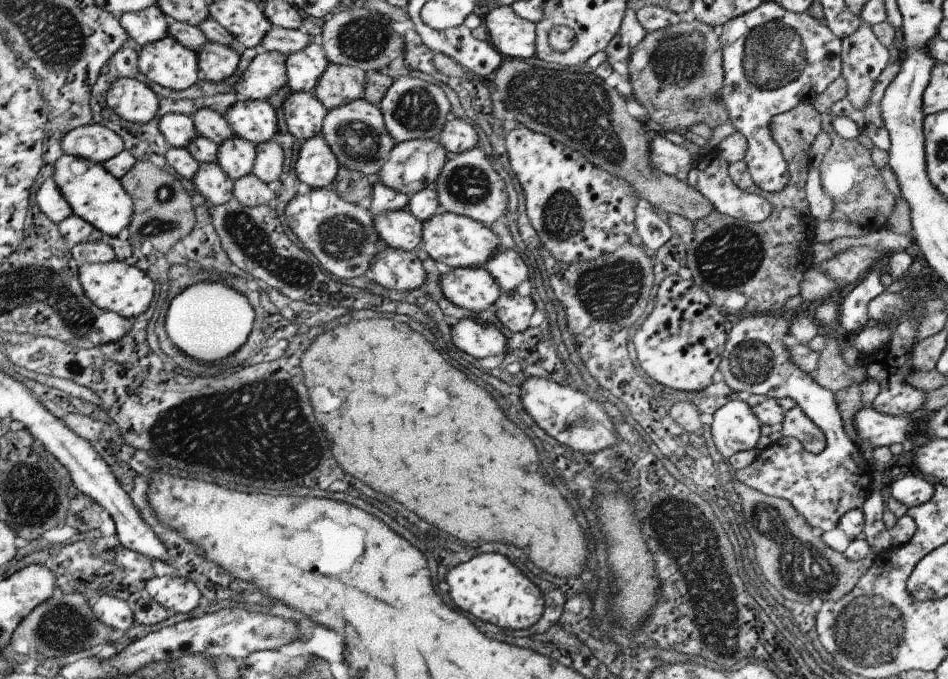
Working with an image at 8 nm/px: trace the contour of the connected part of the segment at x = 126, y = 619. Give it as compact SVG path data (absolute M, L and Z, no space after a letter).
M113 594L102 595L98 600L91 603L95 617L114 630L128 630L134 624L135 618L132 606Z

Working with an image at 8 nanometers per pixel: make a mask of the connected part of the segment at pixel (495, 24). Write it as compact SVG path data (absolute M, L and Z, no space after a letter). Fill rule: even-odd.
M510 5L496 6L491 8L490 12L484 17L486 22L487 34L490 35L491 45L502 55L504 58L510 56L513 59L526 60L531 56L535 56L536 48L536 33L535 22L526 20L518 16Z

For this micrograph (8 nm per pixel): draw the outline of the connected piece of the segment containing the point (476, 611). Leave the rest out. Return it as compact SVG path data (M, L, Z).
M480 554L448 572L450 596L454 604L484 622L506 630L521 631L534 626L545 609L544 594L538 586L502 554Z

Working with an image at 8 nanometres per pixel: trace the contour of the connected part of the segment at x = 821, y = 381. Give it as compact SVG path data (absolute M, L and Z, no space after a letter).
M825 337L826 348L819 354L813 379L822 388L833 393L848 388L854 383L860 385L866 380L867 374L864 364L859 362L856 368L846 365L840 354L839 343L841 341Z

